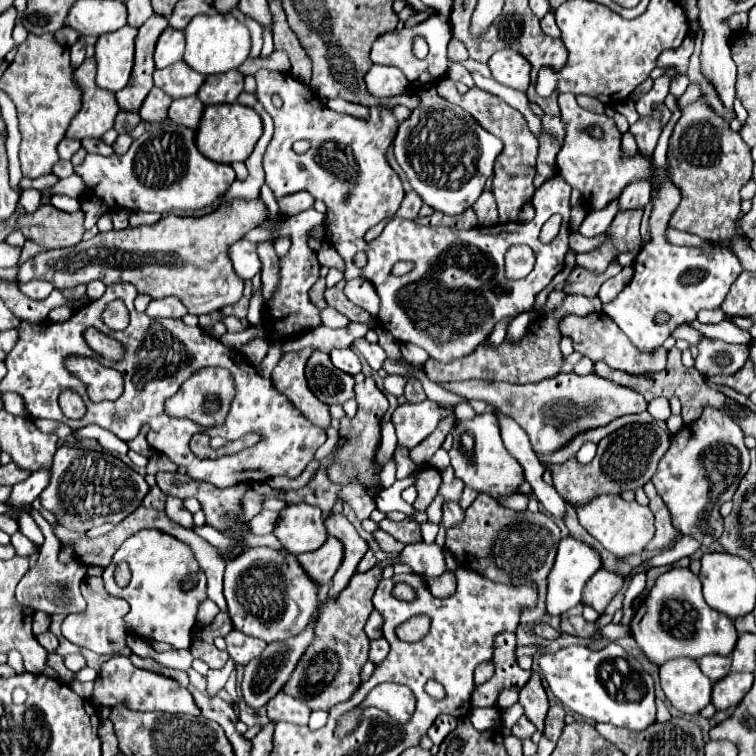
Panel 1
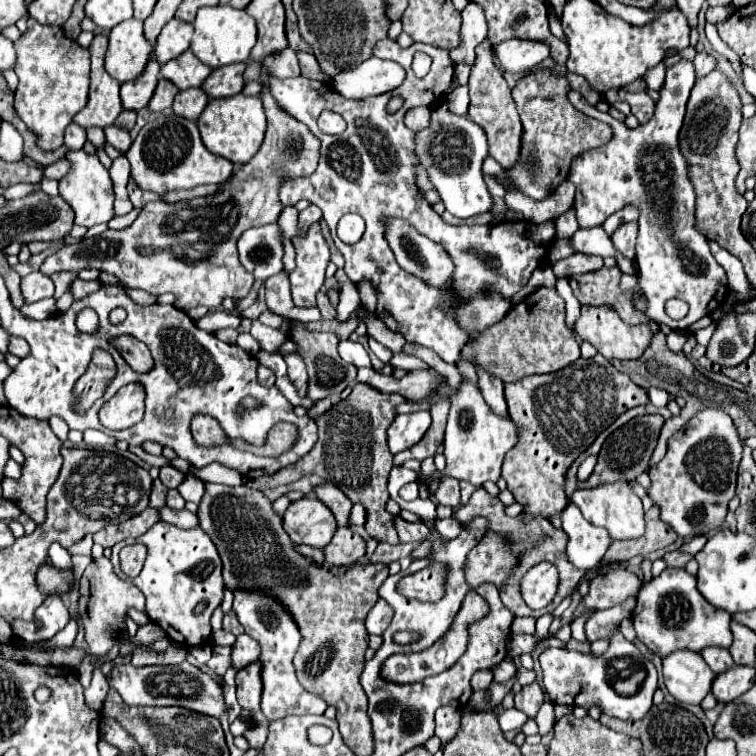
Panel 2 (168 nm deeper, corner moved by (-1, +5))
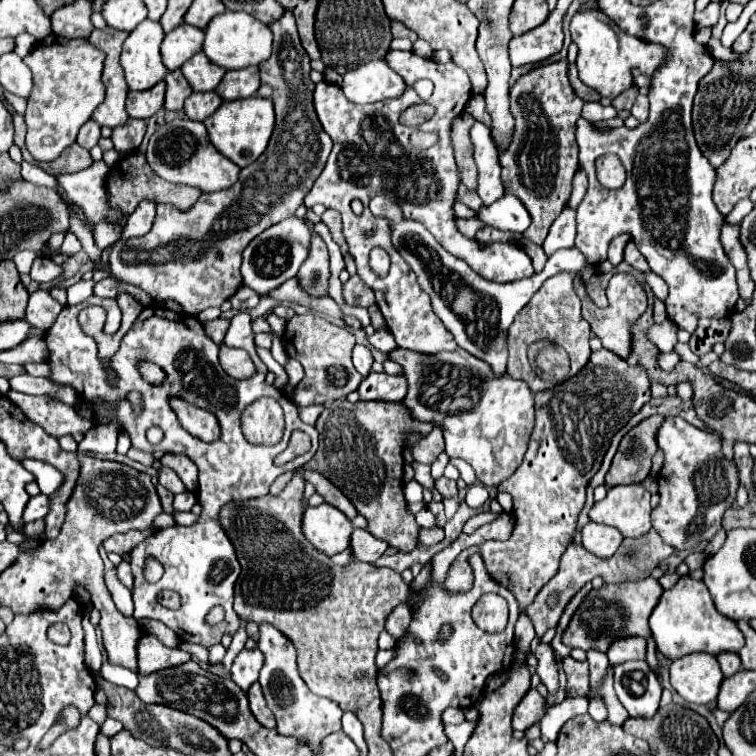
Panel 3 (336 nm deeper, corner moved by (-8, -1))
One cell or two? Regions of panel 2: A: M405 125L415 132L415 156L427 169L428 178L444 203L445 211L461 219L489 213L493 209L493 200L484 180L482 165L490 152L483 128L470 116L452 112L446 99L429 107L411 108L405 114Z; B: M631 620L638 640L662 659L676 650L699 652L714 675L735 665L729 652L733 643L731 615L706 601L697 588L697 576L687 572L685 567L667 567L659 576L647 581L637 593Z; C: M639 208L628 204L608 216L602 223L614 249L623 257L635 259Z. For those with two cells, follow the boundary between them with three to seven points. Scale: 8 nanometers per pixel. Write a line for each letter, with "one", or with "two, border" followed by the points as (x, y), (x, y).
A: two, border (429, 107), (430, 118), (428, 124), (415, 133)
B: two, border (728, 649), (721, 646), (708, 646), (699, 653)
C: two, border (637, 221), (623, 222), (609, 237)

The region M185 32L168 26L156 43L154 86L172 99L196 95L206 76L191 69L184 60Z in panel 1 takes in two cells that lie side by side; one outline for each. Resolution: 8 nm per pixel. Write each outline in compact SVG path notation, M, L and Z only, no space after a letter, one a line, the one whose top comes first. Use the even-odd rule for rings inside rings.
M168 26L161 33L156 43L154 52L154 63L157 69L164 69L184 60L184 51L186 48L185 32Z
M185 60L177 61L164 69L155 69L154 86L162 89L172 99L196 95L206 76L191 69Z

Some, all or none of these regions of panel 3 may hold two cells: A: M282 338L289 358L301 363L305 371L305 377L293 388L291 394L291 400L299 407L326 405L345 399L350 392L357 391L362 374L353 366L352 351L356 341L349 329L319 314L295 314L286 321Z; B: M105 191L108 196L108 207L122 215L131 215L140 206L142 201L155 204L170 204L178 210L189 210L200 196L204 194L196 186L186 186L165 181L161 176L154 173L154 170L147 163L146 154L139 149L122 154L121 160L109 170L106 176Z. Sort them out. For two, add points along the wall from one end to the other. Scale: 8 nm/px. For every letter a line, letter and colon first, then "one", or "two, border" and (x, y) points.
A: one
B: one

